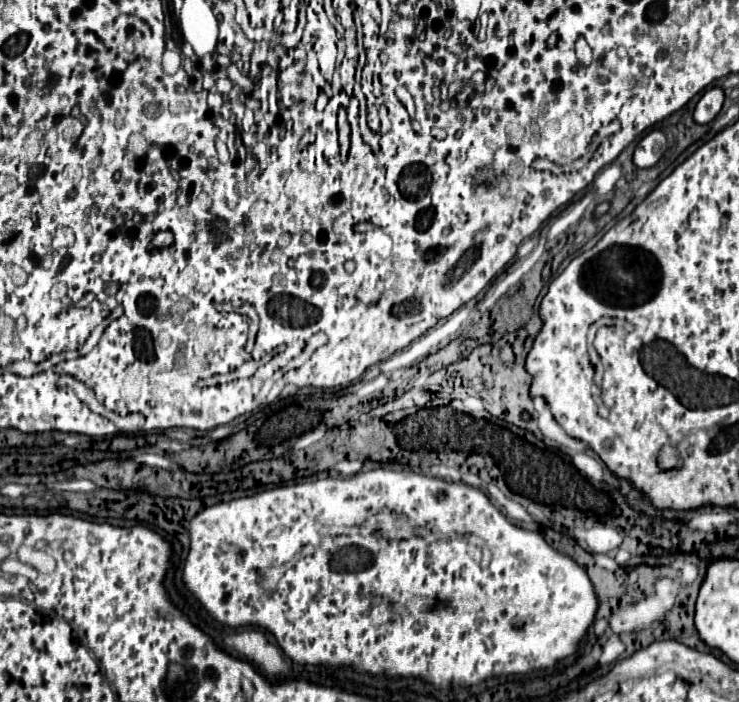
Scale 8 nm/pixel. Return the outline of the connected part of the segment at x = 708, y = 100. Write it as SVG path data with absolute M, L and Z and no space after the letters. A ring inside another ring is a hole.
M713 87L709 89L697 103L695 107L695 123L709 123L715 119L715 115L721 111L721 105L723 105L723 89L719 87Z

